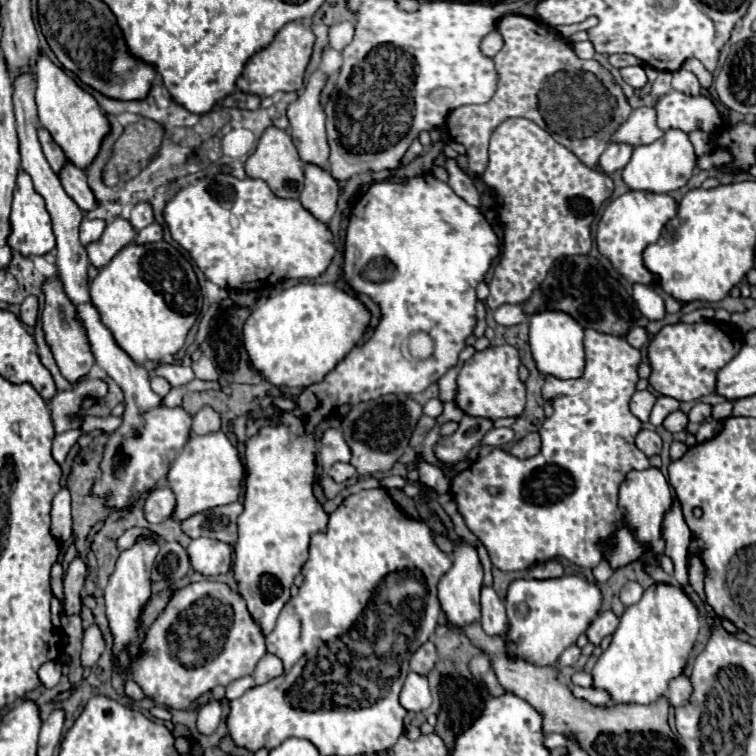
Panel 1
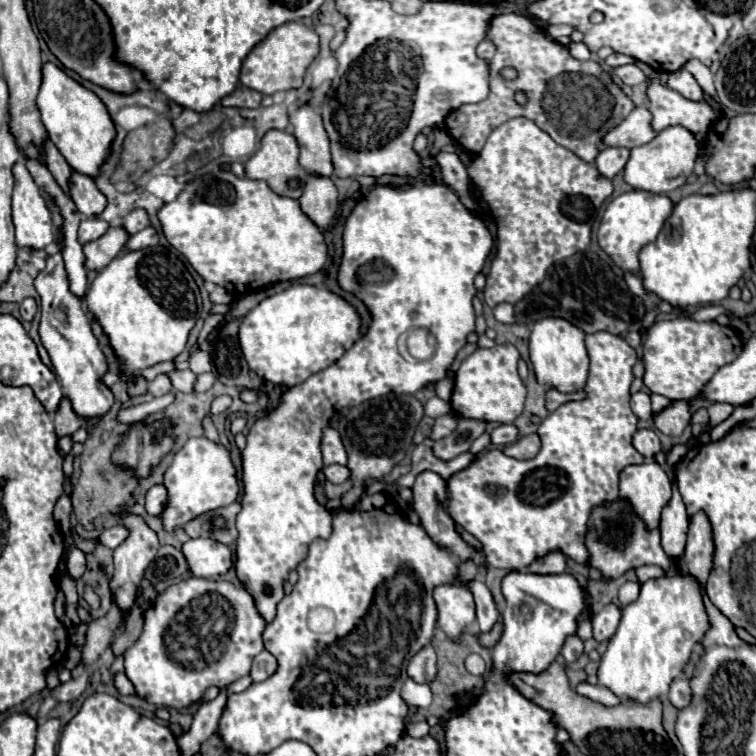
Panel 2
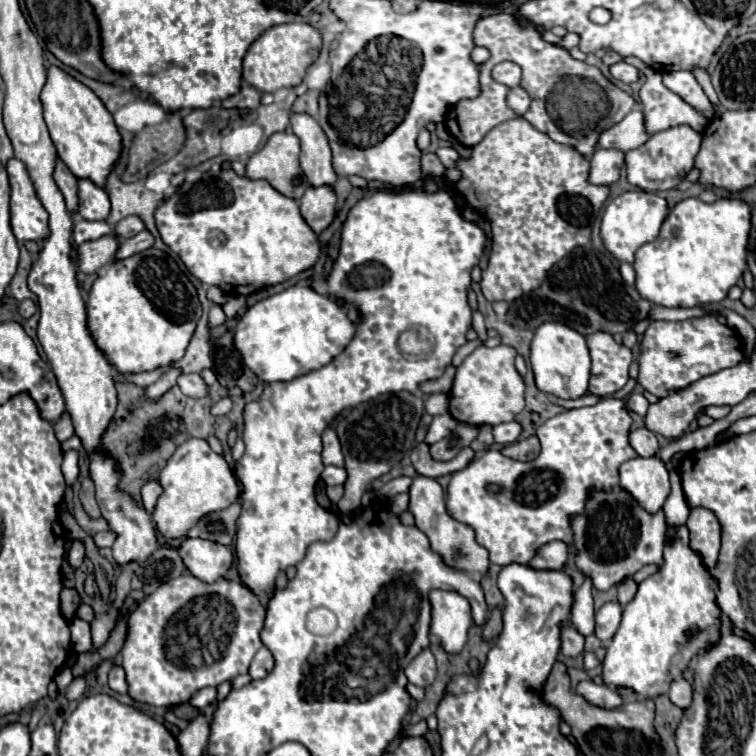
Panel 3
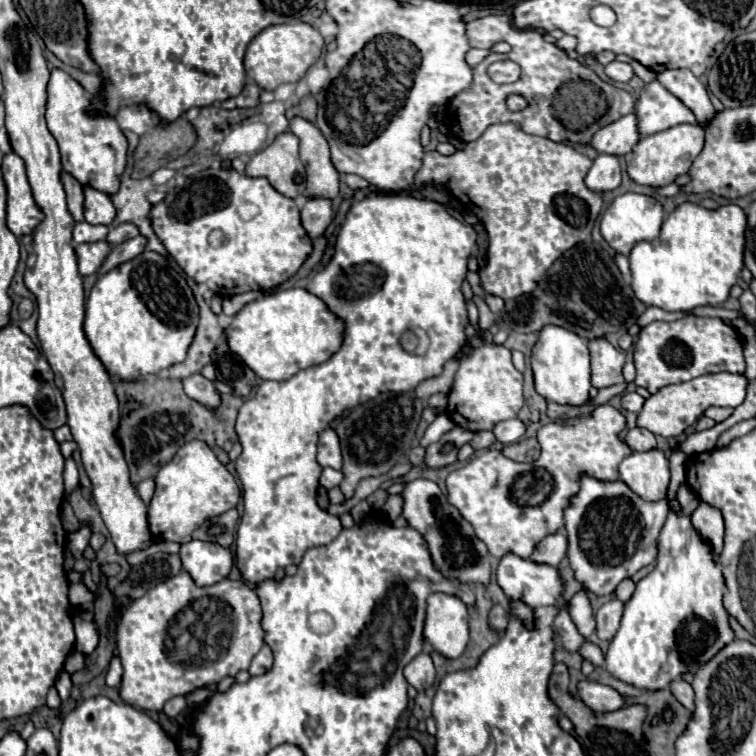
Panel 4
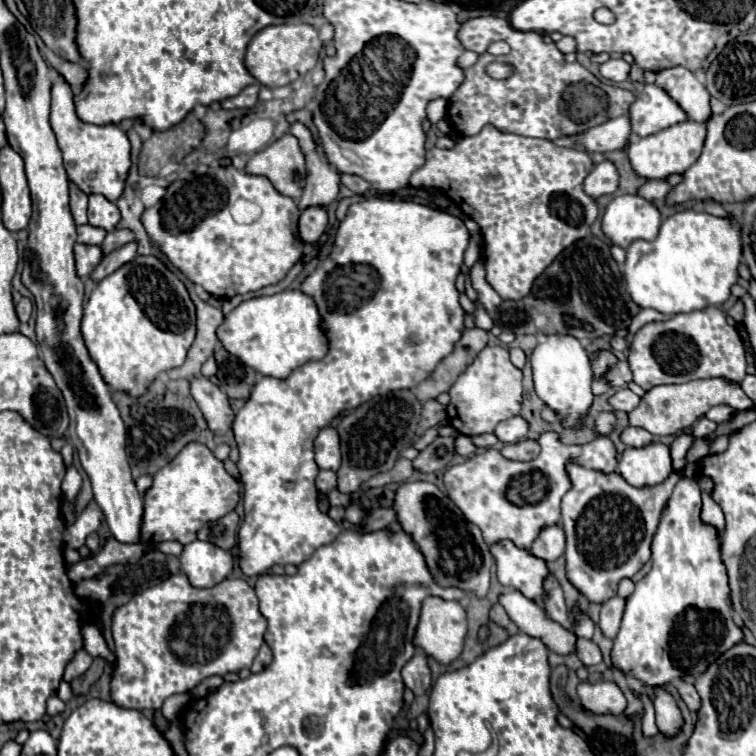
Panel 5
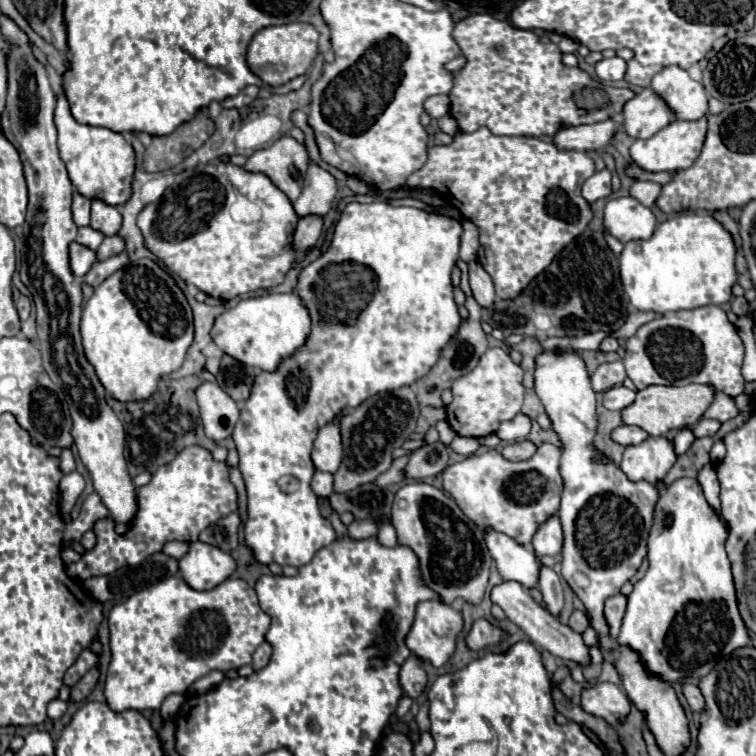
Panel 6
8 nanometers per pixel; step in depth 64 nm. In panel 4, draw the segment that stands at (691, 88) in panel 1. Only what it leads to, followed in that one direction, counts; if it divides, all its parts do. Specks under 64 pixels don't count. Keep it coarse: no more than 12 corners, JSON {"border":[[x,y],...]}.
{"border":[[664,70],[658,82],[694,112],[700,124],[716,114],[690,70]]}

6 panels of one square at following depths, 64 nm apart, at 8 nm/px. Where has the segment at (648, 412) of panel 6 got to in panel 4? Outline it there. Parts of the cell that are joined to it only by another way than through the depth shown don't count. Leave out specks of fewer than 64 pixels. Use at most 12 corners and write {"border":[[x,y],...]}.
{"border":[[708,374],[644,402],[638,426],[682,436],[710,406],[740,406],[748,378]]}

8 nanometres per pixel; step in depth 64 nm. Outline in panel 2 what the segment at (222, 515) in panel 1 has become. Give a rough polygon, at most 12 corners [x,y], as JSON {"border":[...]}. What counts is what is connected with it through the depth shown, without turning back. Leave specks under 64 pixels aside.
{"border":[[240,504],[196,516],[184,524],[190,538],[236,542]]}

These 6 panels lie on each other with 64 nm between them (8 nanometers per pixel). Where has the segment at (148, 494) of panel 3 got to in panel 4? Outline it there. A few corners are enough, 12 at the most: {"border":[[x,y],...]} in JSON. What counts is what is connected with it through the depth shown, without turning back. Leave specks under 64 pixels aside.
{"border":[[152,478],[138,484],[138,494],[146,506],[154,496]]}

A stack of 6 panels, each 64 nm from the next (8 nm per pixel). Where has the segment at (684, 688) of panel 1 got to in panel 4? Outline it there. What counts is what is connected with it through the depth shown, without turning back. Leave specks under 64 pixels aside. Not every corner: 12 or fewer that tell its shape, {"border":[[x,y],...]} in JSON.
{"border":[[674,680],[670,692],[684,708],[694,708],[694,690],[686,680]]}

